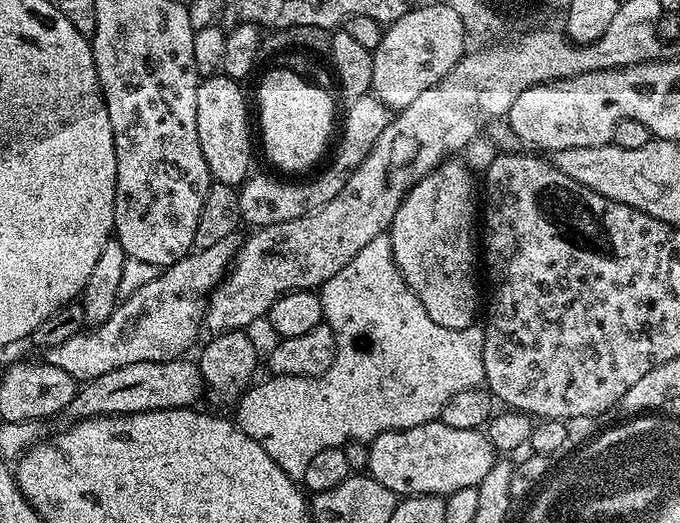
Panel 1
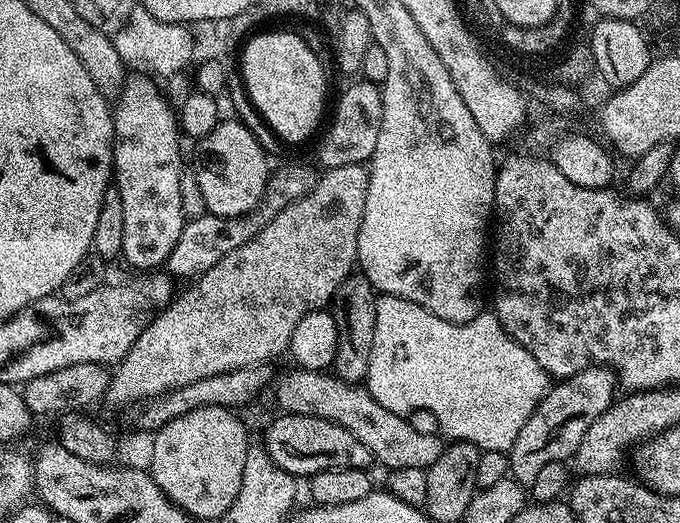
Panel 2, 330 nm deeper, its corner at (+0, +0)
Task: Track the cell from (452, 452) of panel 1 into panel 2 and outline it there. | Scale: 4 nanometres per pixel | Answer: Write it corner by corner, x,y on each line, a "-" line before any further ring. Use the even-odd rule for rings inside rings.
277,415
277,420
264,432
262,447
282,470
297,478
310,478
322,470
339,468
367,469
373,463
370,450
342,426
317,416

